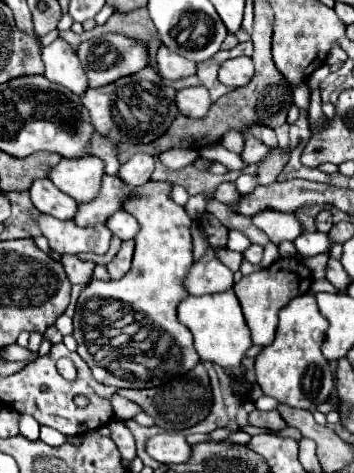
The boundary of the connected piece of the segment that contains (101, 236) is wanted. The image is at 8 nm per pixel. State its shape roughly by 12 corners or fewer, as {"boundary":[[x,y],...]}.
{"boundary":[[41,214],[37,222],[59,254],[105,254],[111,230],[81,228]]}

